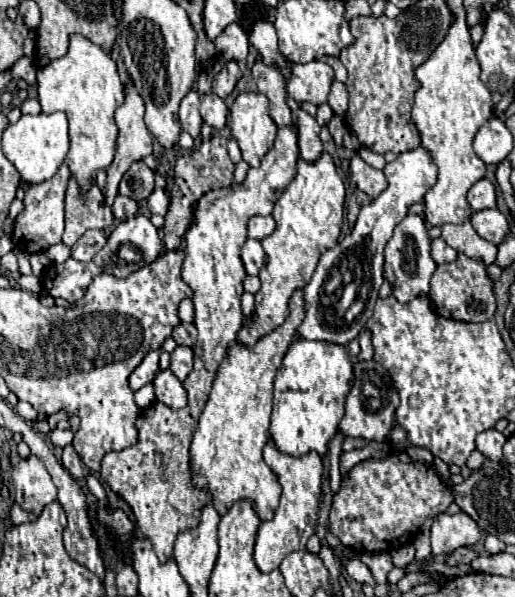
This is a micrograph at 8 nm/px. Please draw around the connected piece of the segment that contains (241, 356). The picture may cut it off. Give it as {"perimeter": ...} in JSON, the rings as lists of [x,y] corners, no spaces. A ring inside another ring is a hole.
{"perimeter":[[[296,291],[284,325],[262,337],[254,347],[232,343],[222,367],[218,369],[210,399],[200,415],[200,423],[190,445],[190,469],[192,485],[212,493],[214,509],[220,515],[224,515],[232,503],[250,499],[260,521],[270,521],[274,517],[280,499],[280,483],[268,465],[264,465],[262,449],[268,443],[274,375],[282,365],[282,357],[294,341],[302,319],[304,299],[302,291]]]}

